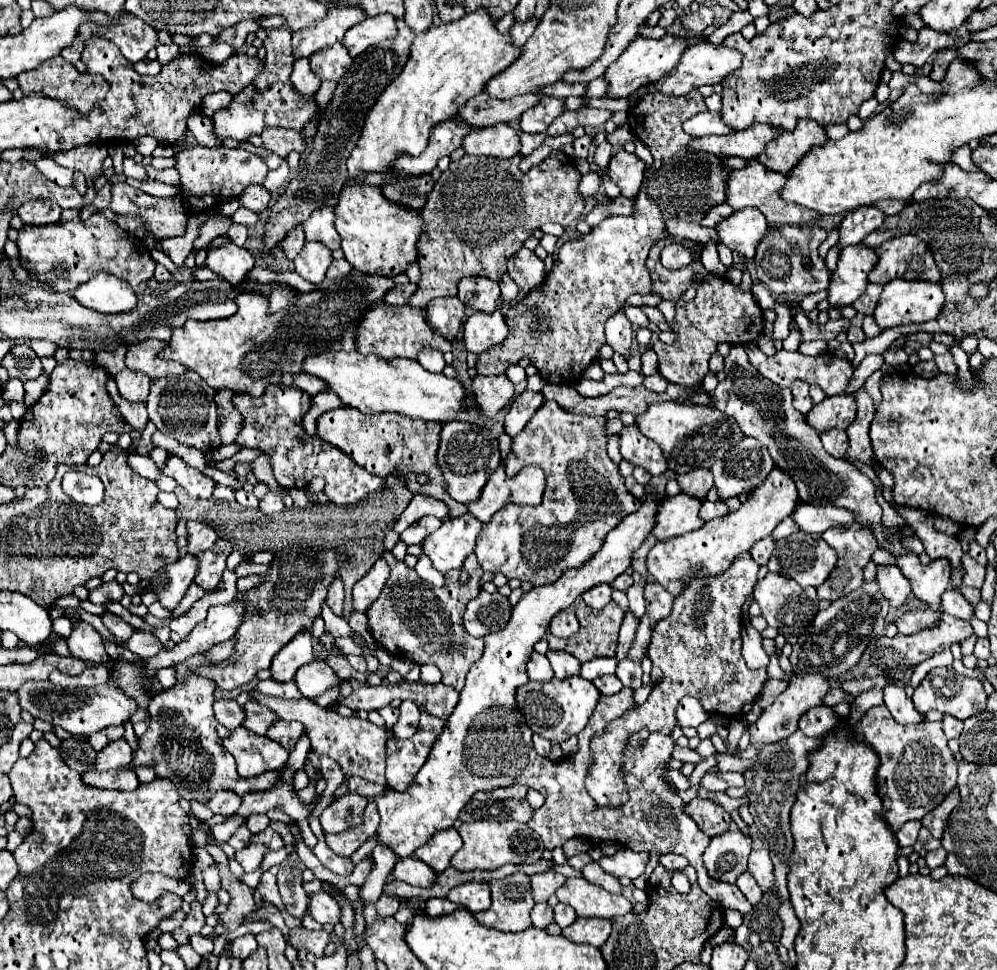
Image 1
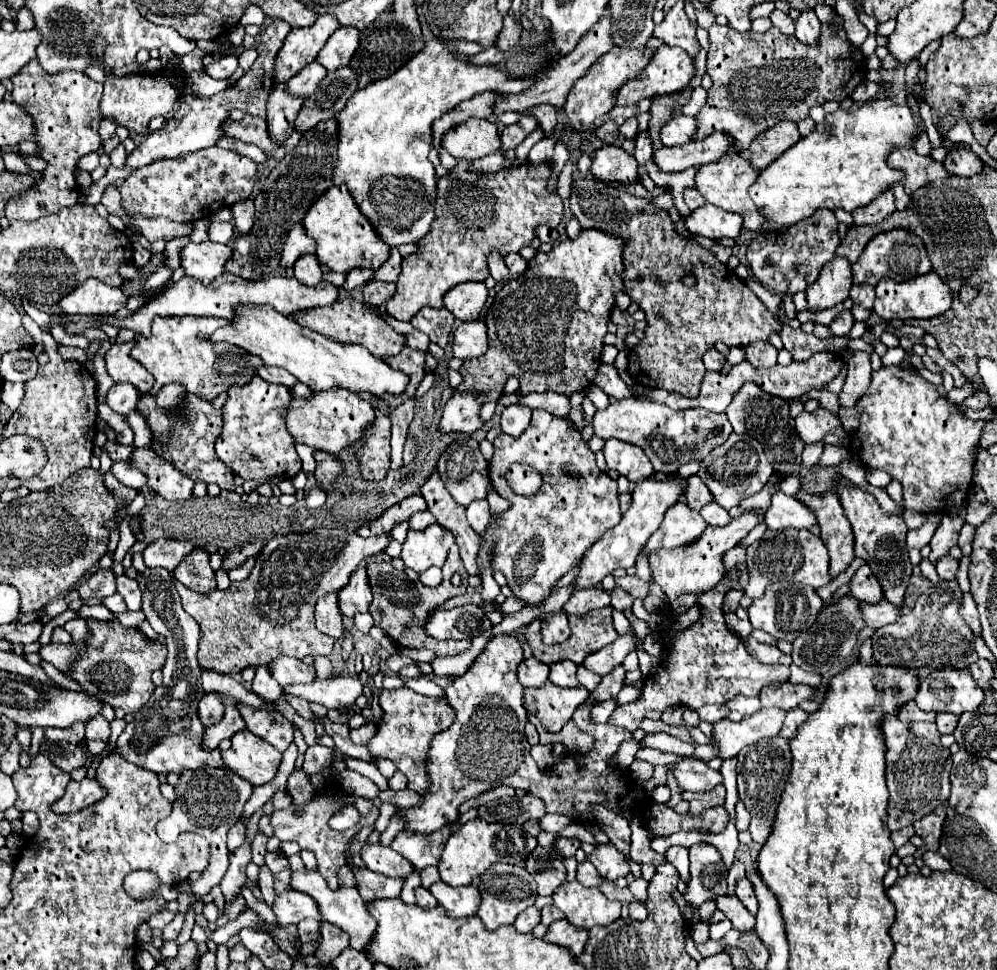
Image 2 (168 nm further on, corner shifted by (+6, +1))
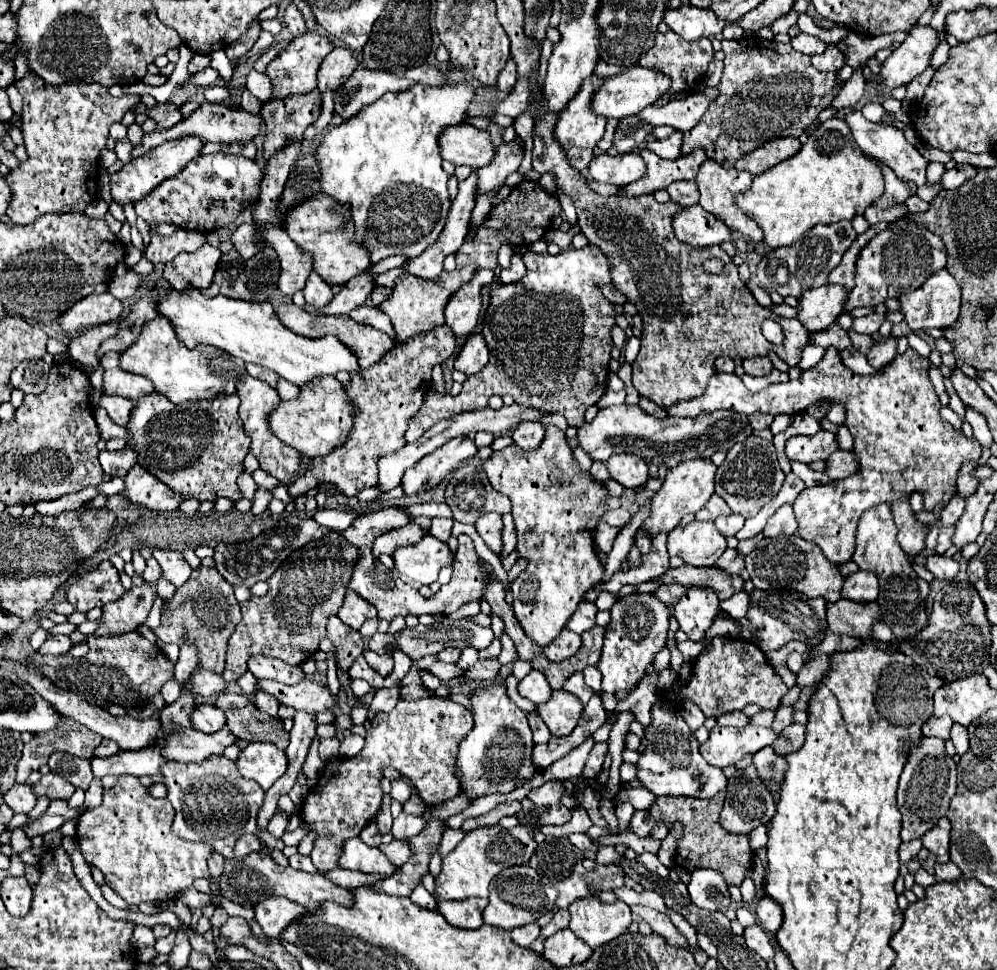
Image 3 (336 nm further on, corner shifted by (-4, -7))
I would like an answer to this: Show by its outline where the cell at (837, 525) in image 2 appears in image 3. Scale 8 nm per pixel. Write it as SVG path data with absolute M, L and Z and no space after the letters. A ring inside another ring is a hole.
M831 346L825 350L823 358L813 368L801 372L799 380L789 380L785 384L771 384L759 394L749 392L739 376L715 372L711 376L709 386L703 392L703 396L687 400L687 402L679 402L679 406L671 406L671 410L667 410L667 414L669 416L699 416L701 412L713 412L717 408L731 408L731 410L735 410L739 414L747 414L747 416L755 414L755 412L777 416L777 414L805 412L811 404L817 404L823 400L829 400L831 404L843 404L845 406L845 422L843 424L849 428L849 432L853 436L853 452L857 456L859 470L857 470L857 474L853 474L849 478L833 480L829 484L819 484L813 488L805 488L799 494L799 498L793 504L797 524L799 524L797 534L803 540L817 544L829 562L843 564L843 562L851 560L851 556L855 552L857 522L859 522L861 514L865 510L885 502L891 506L891 512L895 516L895 526L899 530L897 542L901 544L901 548L905 550L907 556L917 556L925 550L925 536L927 536L929 528L921 526L915 520L915 512L909 506L909 496L913 492L921 492L925 498L925 510L931 512L939 502L949 502L953 498L955 478L957 478L961 464L967 460L981 458L981 446L975 440L967 440L949 422L945 422L941 418L941 414L939 414L941 404L939 404L939 398L937 398L933 384L929 380L929 368L931 368L929 358L923 358L913 348L907 348L905 354L899 354L881 372L871 374L871 376L861 376L861 374L855 374L853 370L849 370L841 360L839 350Z

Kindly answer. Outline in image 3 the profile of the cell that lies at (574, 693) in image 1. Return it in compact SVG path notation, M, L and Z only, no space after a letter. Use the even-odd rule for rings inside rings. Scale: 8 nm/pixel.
M555 690L551 694L551 700L543 706L537 706L537 712L543 722L547 724L551 736L567 736L577 726L583 704L573 694L567 694L565 690Z

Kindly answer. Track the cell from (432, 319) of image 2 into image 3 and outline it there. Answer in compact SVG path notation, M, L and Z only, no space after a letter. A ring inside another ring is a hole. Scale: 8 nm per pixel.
M439 326L427 334L421 334L419 338L411 338L407 346L395 346L375 366L359 370L359 374L353 372L351 382L343 384L347 398L355 406L353 428L347 436L347 442L325 456L315 456L305 474L287 486L289 496L297 498L321 484L321 480L333 484L343 496L349 498L357 496L357 492L363 488L375 486L377 460L383 454L391 454L391 450L399 450L399 446L407 444L403 438L403 430L407 430L407 418L419 410L425 394L431 390L433 366L443 364L453 352L455 336L451 330L447 330L447 326Z

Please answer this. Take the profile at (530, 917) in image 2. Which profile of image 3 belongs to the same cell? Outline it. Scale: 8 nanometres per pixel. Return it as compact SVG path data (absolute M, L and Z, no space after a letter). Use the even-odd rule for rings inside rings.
M533 922L533 924L527 924L527 926L521 926L521 928L515 928L511 930L511 940L517 944L517 946L523 946L523 948L529 948L533 940L537 940L539 936L539 926Z

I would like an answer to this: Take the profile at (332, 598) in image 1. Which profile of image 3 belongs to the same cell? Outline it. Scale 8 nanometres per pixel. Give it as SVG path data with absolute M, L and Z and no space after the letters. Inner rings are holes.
M331 616L327 622L327 638L337 650L337 666L341 670L349 670L355 658L363 654L361 634L357 630L347 628L343 622L339 622L337 616Z

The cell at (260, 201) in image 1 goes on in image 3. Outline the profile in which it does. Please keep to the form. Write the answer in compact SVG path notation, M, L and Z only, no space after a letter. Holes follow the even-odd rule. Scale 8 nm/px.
M241 224L233 236L231 236L233 248L241 254L241 258L249 260L259 252L259 246L255 246L255 230L251 230L251 224Z

